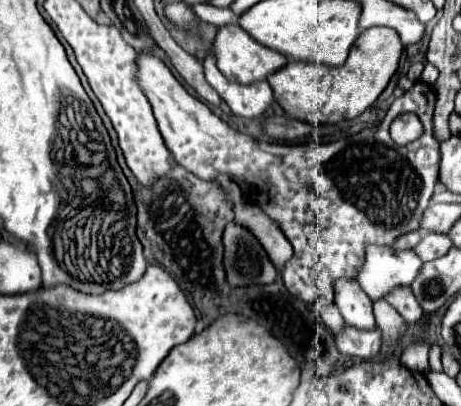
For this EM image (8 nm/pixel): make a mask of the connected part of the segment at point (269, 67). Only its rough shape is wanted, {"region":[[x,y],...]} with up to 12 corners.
{"region":[[227,24],[215,38],[217,68],[251,84],[279,70],[287,56]]}

